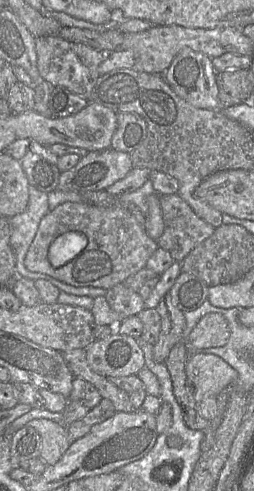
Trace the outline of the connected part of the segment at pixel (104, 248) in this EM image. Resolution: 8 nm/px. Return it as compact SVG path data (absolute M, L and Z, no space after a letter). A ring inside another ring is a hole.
M65 202L50 210L40 221L38 230L25 256L24 264L31 272L47 274L54 279L75 287L110 289L146 266L147 260L159 248L151 239L144 226L122 205L98 207L87 203ZM67 232L80 232L87 238L85 249L70 262L61 267L53 267L48 259L52 242Z

